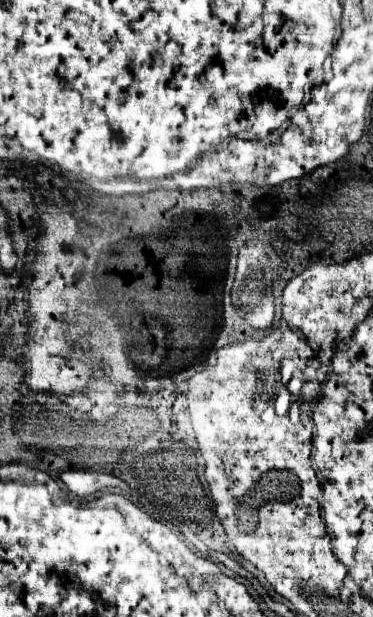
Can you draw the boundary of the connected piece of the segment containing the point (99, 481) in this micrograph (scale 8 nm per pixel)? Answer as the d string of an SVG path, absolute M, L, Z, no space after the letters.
M64 471L60 473L60 479L64 481L64 485L68 487L70 493L78 495L78 497L88 497L94 495L106 487L124 487L126 485L108 473L94 473L94 471Z

